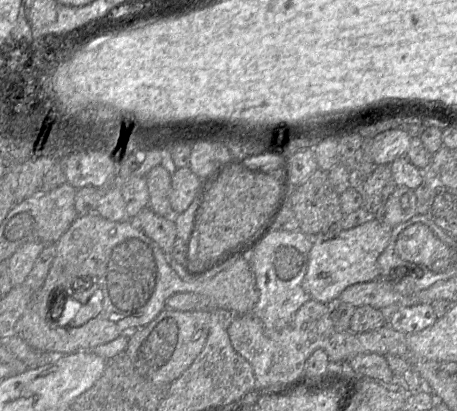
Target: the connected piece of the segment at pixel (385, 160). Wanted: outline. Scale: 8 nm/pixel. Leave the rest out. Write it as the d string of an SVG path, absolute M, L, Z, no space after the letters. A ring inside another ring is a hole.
M390 129L376 135L370 141L375 165L390 165L396 158L405 156L411 138L403 129Z

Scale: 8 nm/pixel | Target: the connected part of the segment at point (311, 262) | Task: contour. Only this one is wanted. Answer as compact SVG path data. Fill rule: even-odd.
M372 218L348 230L341 230L338 226L338 229L332 229L327 233L310 236L313 238L313 245L309 252L307 272L302 282L304 291L311 299L329 304L347 287L377 280L378 258L389 243L392 228Z

